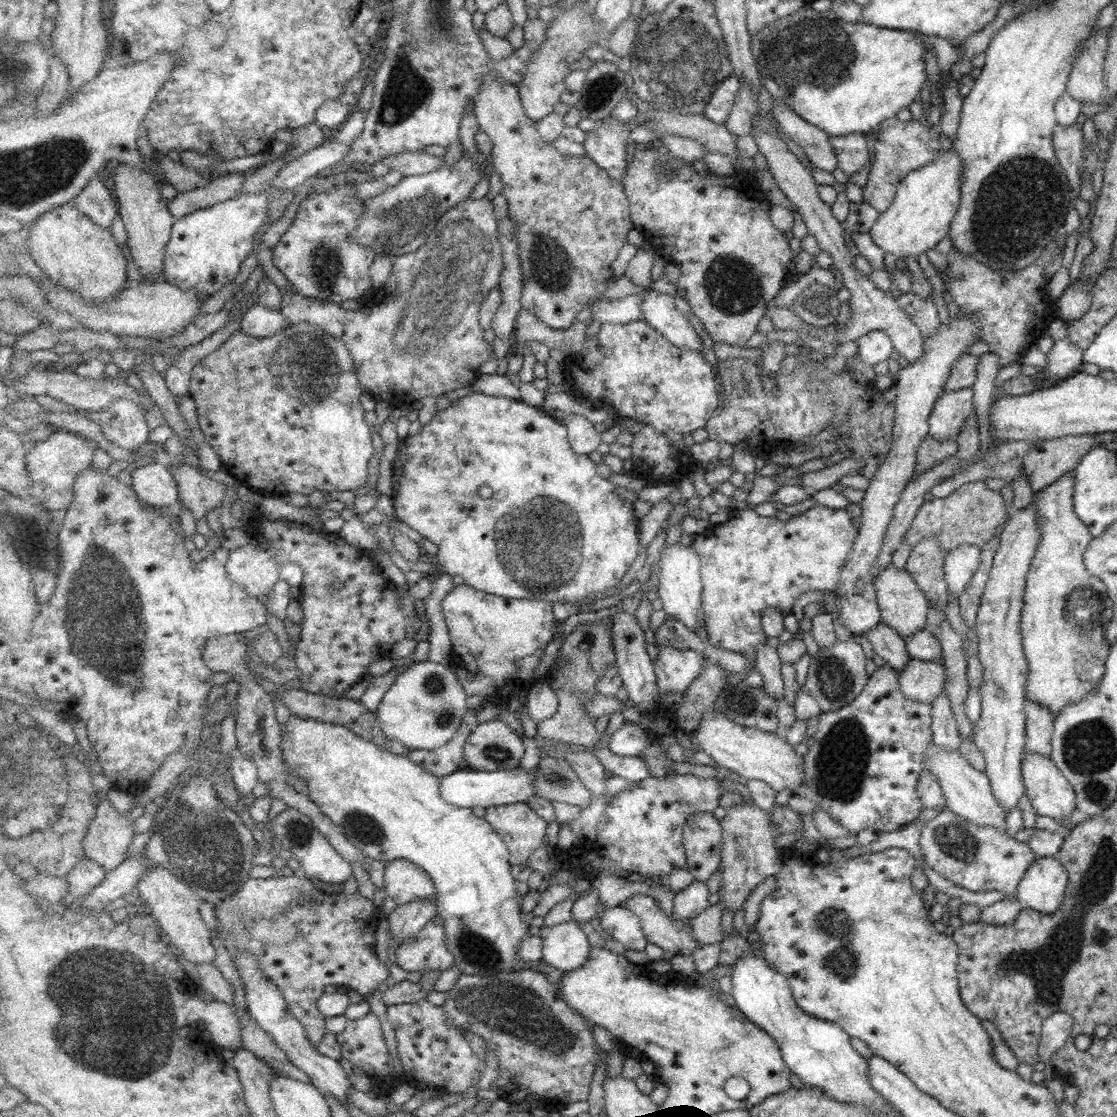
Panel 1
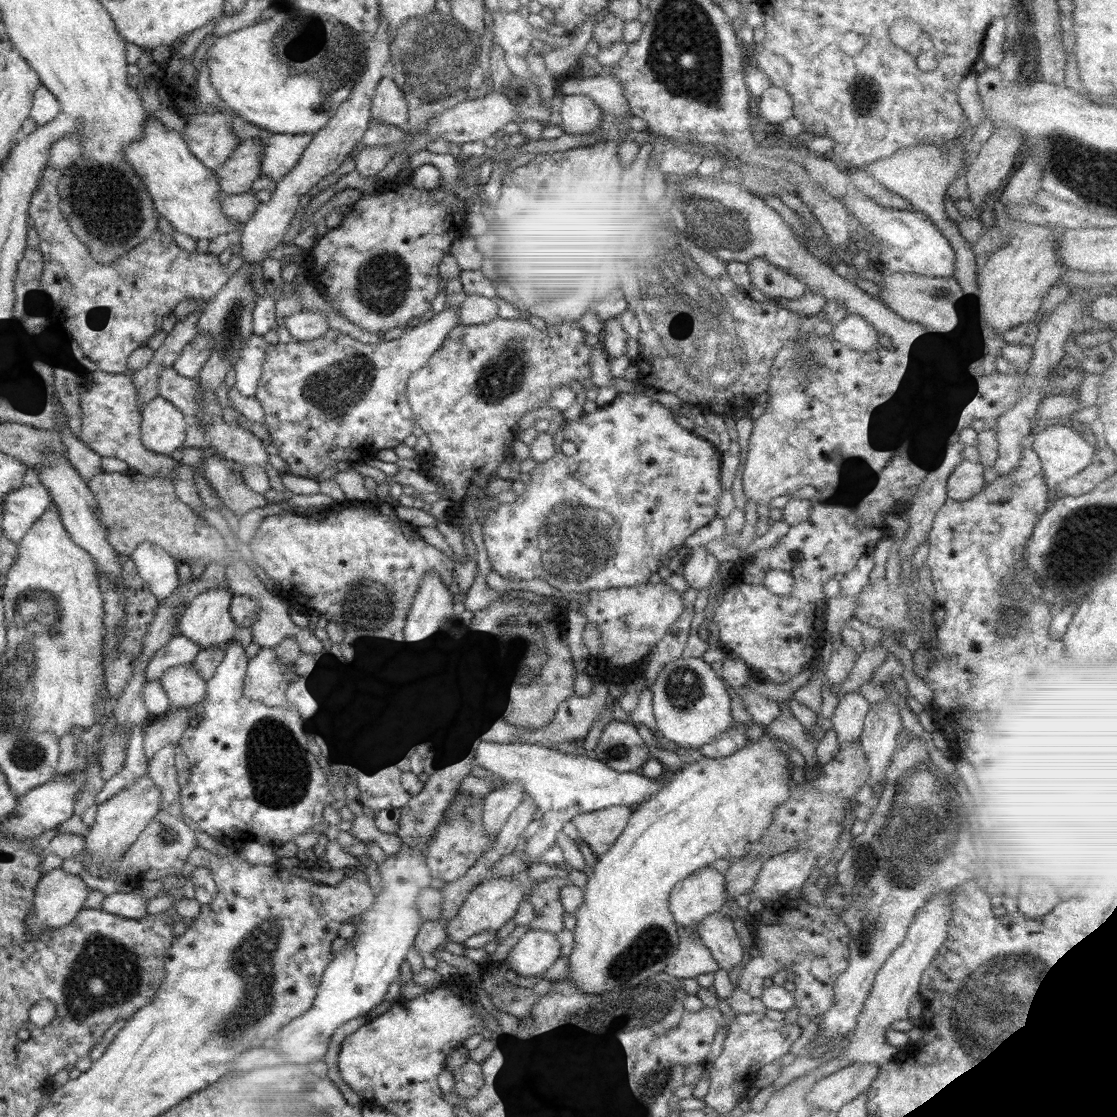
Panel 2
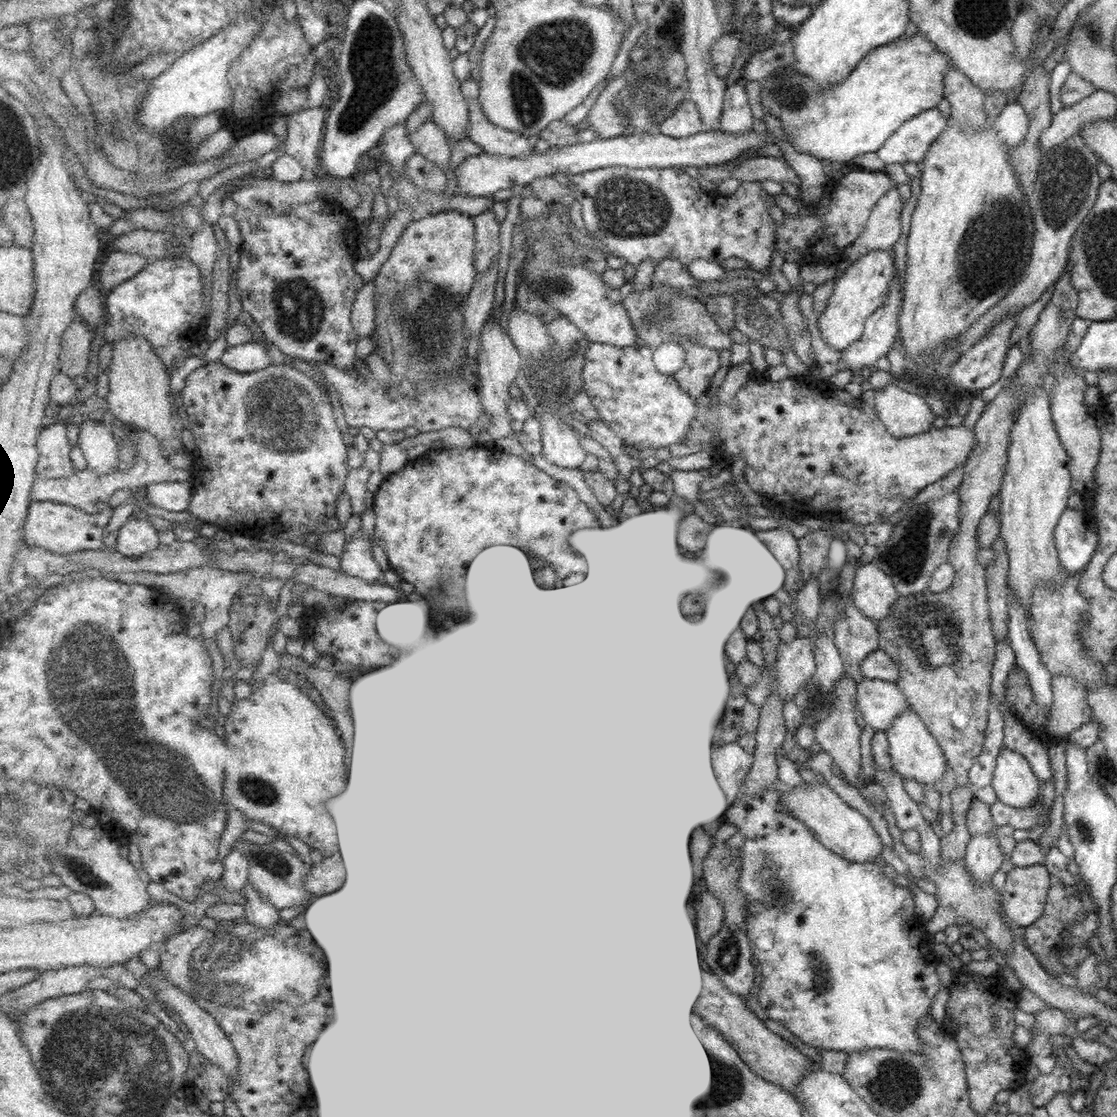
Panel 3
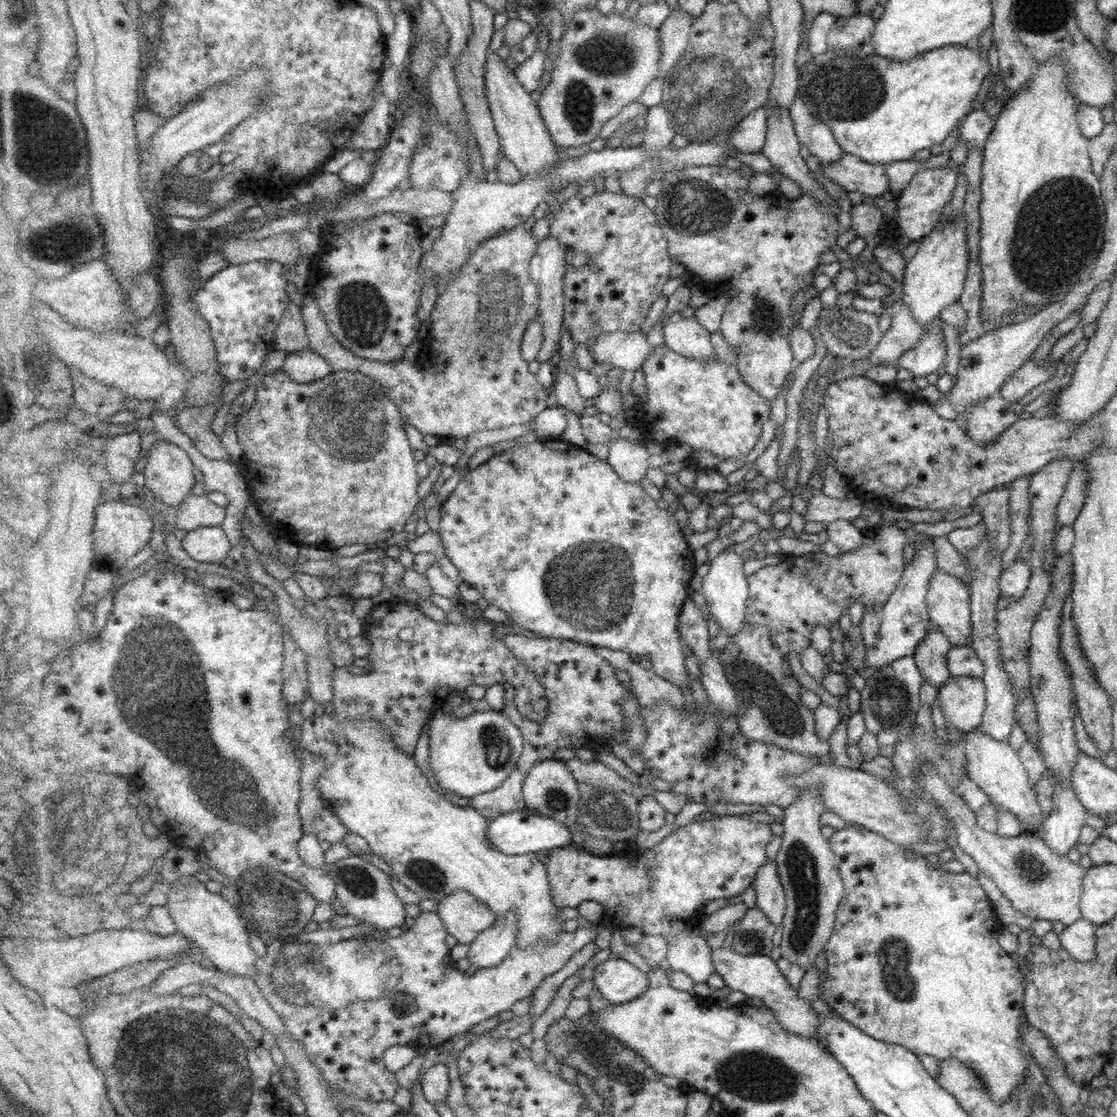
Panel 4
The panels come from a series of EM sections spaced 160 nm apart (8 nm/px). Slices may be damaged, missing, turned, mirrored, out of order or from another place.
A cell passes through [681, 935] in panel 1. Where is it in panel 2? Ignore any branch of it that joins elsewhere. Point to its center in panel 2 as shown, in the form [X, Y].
[491, 903]

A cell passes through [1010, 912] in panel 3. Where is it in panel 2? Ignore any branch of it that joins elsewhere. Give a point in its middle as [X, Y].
[59, 897]

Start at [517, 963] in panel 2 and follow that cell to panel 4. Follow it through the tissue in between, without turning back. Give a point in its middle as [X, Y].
[620, 982]

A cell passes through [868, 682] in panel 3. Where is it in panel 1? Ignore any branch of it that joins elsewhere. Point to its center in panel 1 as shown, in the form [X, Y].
[922, 681]

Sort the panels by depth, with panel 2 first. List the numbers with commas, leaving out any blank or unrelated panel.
2, 1, 4, 3

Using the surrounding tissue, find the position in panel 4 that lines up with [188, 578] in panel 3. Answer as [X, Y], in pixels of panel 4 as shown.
[257, 587]

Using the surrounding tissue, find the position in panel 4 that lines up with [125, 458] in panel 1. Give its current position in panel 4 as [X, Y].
[173, 518]

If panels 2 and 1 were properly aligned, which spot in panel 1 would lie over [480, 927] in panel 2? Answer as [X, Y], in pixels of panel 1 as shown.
[636, 927]

